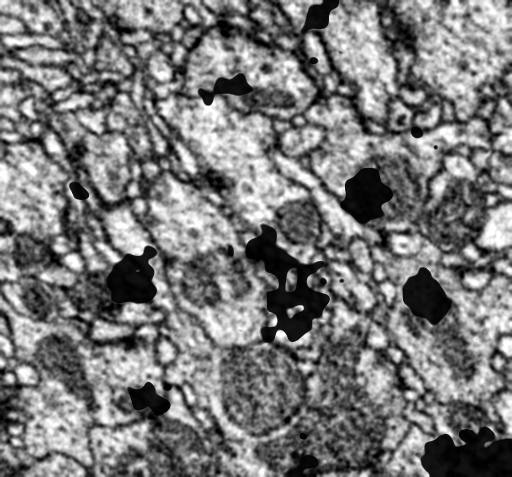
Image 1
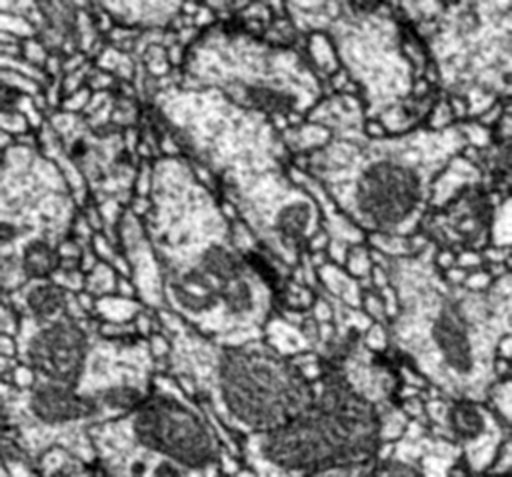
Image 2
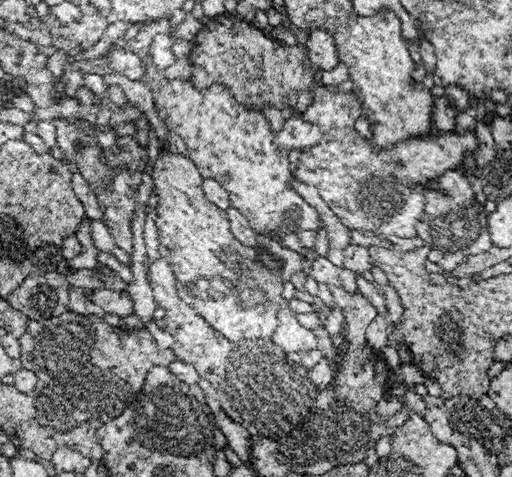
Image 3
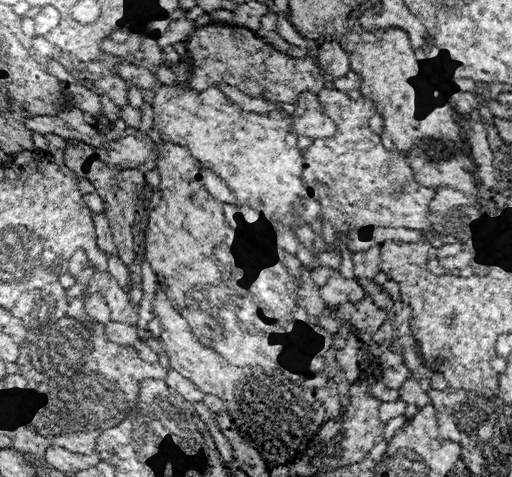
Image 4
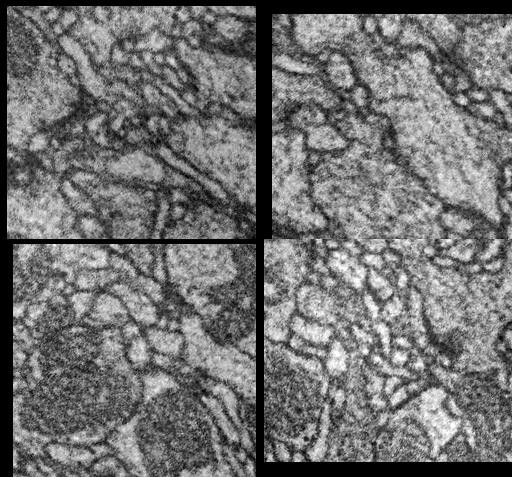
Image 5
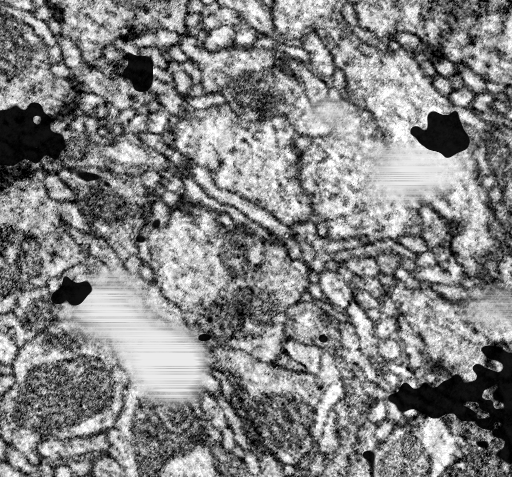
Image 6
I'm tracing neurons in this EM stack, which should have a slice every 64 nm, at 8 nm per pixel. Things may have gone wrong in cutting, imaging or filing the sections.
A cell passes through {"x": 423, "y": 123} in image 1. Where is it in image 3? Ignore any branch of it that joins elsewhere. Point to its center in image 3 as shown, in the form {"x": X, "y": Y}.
{"x": 443, "y": 116}

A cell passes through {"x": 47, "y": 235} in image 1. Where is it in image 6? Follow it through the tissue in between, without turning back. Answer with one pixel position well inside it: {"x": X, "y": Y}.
{"x": 16, "y": 240}

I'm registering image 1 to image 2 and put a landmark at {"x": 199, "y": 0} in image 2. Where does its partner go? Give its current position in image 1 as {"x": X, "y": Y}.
{"x": 200, "y": 4}

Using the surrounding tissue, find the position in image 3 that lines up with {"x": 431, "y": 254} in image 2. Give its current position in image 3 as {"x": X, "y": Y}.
{"x": 429, "y": 254}

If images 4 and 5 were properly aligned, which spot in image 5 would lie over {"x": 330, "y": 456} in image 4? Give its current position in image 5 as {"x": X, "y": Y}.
{"x": 333, "y": 431}

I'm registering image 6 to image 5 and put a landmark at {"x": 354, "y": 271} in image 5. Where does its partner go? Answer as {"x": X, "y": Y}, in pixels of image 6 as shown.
{"x": 342, "y": 294}

